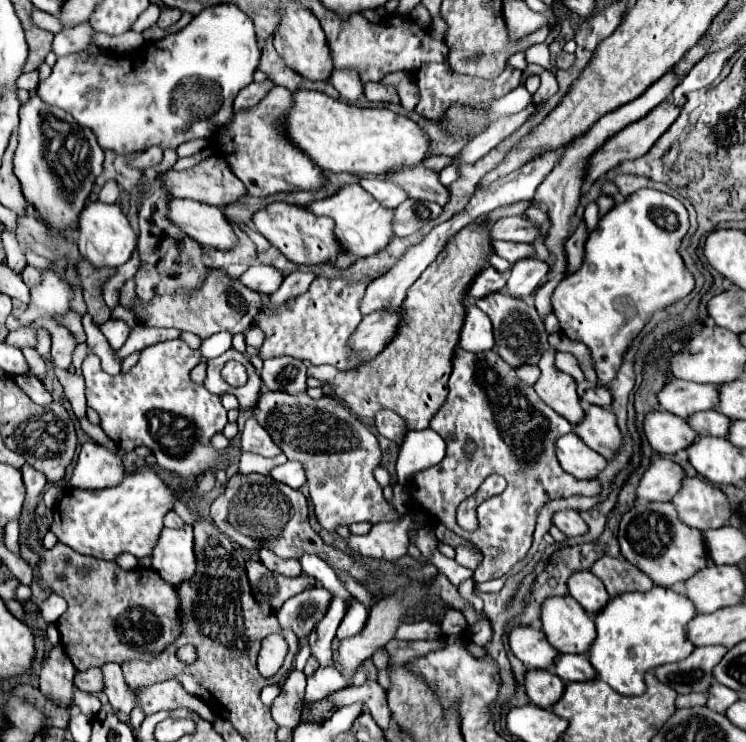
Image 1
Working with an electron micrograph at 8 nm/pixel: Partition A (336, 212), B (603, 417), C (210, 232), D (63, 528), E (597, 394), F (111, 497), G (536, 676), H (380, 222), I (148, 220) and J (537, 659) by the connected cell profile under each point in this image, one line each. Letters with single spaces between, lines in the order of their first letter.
A H
B
C
D F
E
G
I
J

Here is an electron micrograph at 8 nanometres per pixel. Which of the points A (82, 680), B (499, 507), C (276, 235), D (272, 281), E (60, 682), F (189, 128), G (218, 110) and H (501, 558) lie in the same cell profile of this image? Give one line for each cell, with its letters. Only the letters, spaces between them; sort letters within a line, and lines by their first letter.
A
B H
C
D
E
F G

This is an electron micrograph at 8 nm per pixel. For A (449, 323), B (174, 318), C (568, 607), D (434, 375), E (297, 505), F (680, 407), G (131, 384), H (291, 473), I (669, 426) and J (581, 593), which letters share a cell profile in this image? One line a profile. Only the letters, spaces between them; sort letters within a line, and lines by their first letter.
A D
B
C
E
F
G
H
I
J

